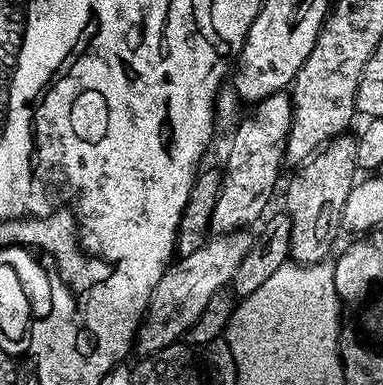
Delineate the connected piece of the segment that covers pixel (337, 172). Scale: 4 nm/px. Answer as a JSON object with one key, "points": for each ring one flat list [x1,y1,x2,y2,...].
{"points":[[342,135,322,145,308,161,296,170,285,189,285,209,289,212,287,223,291,227,289,256,294,262,315,265,326,260,333,249,329,236,342,224,343,207,347,207,347,195,351,195,359,177,355,147,357,138]]}

